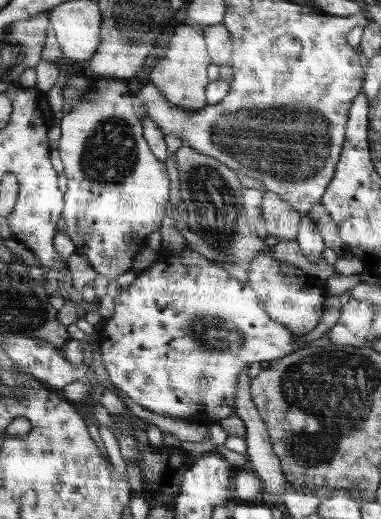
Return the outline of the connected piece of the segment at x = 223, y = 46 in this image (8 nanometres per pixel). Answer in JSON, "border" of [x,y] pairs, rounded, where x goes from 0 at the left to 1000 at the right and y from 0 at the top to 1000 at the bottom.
{"border":[[[583,44],[570,48],[530,50],[543,102],[554,123],[596,127],[614,110],[614,81],[606,64]]]}

